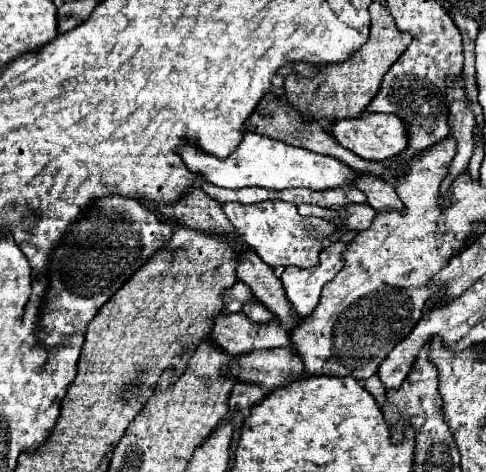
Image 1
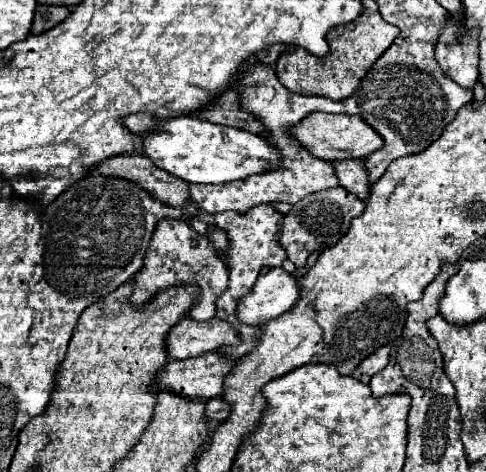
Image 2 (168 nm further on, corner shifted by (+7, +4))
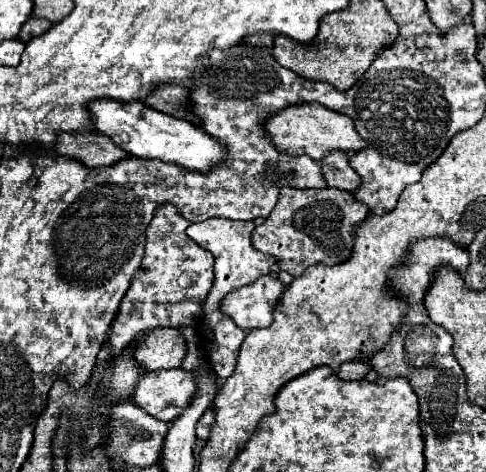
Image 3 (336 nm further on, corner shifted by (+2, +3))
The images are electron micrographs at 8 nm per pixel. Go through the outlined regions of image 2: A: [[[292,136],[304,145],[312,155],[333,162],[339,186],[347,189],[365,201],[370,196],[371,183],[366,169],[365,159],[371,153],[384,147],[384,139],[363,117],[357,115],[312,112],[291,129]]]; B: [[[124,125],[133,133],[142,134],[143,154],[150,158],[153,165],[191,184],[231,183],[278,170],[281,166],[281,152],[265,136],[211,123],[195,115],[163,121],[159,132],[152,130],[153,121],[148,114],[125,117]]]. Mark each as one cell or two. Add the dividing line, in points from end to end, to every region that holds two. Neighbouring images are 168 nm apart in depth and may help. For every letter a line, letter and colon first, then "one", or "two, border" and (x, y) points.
A: two, border (364, 160), (346, 158), (332, 161)
B: one

